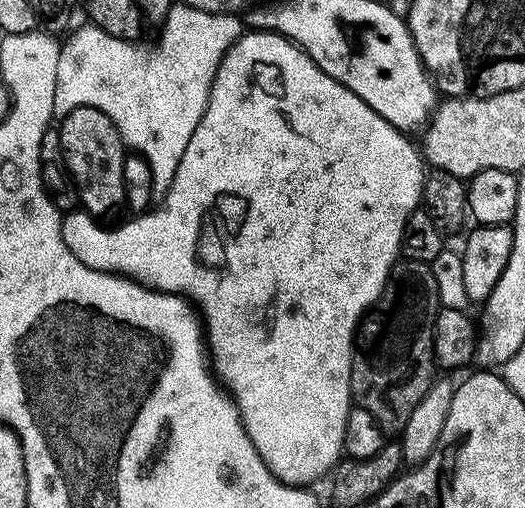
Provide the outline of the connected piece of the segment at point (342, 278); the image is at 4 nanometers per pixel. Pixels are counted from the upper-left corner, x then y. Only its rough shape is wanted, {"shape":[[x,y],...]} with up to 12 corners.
{"shape":[[292,40],[225,54],[163,205],[62,217],[189,298],[257,454],[343,451],[425,160]]}

